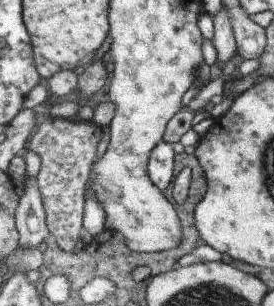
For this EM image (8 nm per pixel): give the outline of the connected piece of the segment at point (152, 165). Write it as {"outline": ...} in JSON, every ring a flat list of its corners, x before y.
{"outline":[[161,141,161,144,153,150,149,161,149,176,157,188,167,190,171,186,171,180,176,178,176,172,173,172,176,156,175,148,169,142]]}

